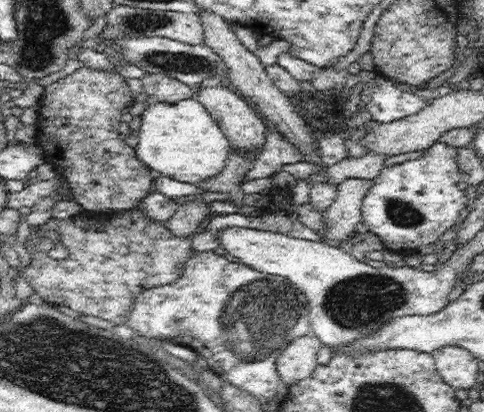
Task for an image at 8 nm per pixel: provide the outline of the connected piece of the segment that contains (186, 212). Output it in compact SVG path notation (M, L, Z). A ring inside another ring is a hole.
M206 200L188 201L178 205L175 214L164 224L176 237L191 237L205 225L208 212Z

